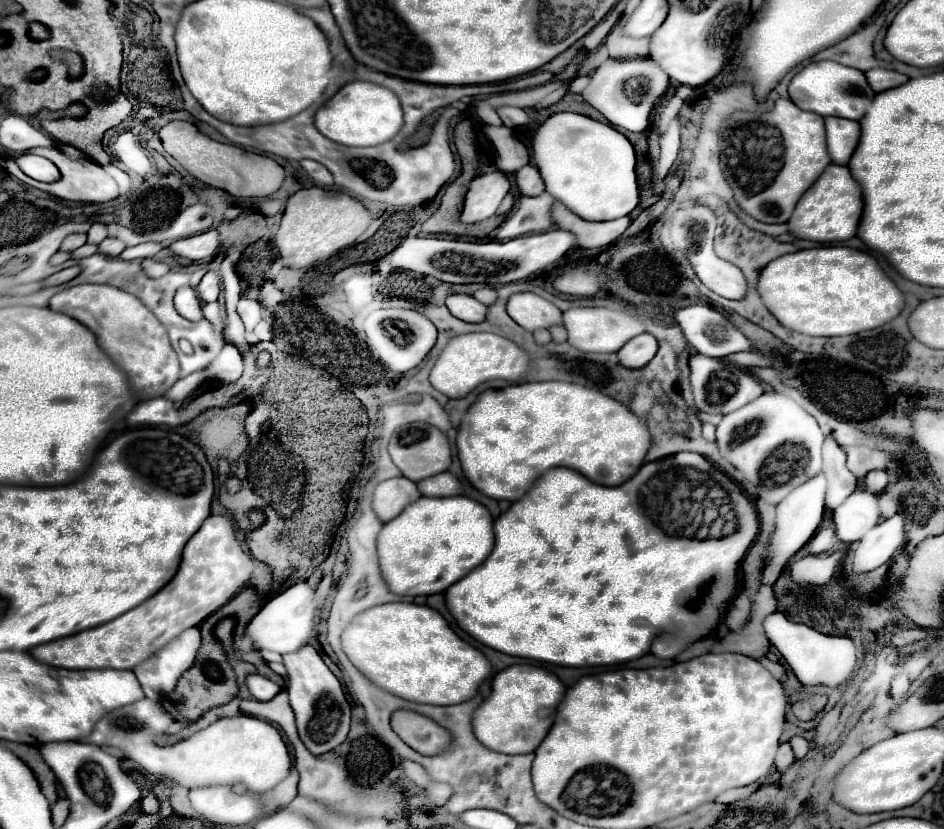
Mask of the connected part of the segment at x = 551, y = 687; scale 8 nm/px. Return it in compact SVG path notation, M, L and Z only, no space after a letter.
M511 665L499 671L493 677L489 699L485 699L473 715L475 737L497 753L533 753L549 733L565 691L563 681L543 667Z

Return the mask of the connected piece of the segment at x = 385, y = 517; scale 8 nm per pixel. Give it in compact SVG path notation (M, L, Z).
M395 477L387 479L377 485L375 495L373 495L373 511L377 517L387 523L407 507L407 503L413 503L419 499L421 493L417 489L417 483L407 479L407 477Z

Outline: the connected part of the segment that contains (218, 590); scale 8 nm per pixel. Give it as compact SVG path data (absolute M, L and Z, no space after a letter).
M211 515L185 545L179 571L171 583L157 591L155 597L143 601L139 607L123 613L111 623L33 647L29 653L41 663L63 669L133 669L185 629L197 627L205 617L223 607L247 585L253 569L253 559L237 541L233 521L223 515Z

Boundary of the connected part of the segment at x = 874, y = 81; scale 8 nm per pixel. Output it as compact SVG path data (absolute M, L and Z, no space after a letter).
M881 67L869 69L865 75L867 75L867 81L869 81L869 85L873 87L875 93L899 87L899 85L903 85L903 83L909 81L907 75L897 73L897 71L889 71L889 69L881 69Z

